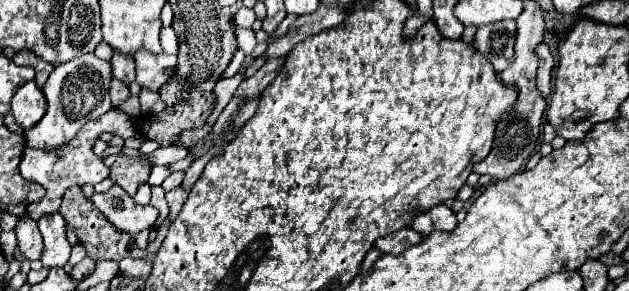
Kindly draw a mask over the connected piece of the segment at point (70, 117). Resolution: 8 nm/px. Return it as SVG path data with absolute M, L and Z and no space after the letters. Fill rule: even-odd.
M93 53L81 55L77 59L57 65L43 87L43 93L49 101L49 109L35 127L25 131L27 145L29 147L47 147L47 149L59 147L59 145L67 143L69 139L73 139L87 121L107 113L113 107L111 99L109 99L111 79L113 79L111 63L95 57Z

